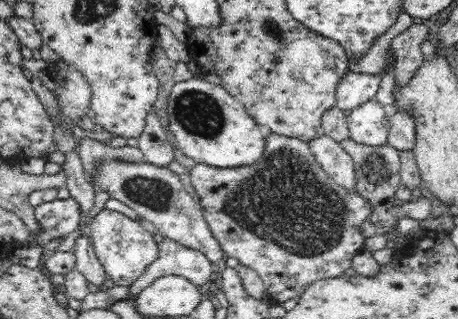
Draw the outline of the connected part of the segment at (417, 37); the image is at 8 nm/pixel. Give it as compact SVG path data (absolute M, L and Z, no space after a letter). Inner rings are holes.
M412 24L391 41L396 59L396 84L406 84L412 78L412 74L422 66L426 56L421 52L421 47L429 35L426 25Z

